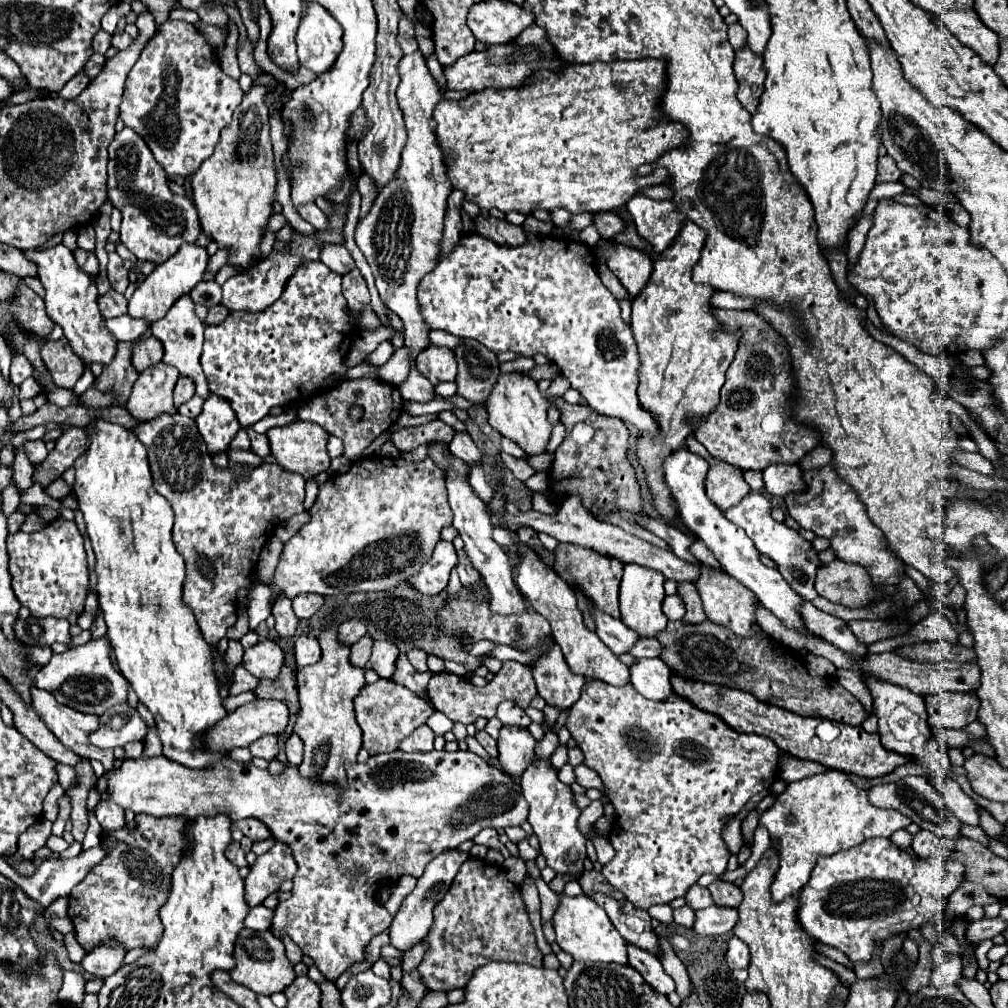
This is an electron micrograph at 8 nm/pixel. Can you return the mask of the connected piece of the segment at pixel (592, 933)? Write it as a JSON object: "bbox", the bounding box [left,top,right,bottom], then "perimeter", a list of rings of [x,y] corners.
{"bbox":[553,894,629,964],"perimeter":[[[559,894],[561,906],[553,916],[553,926],[557,934],[557,944],[561,950],[569,952],[579,962],[615,962],[615,964],[629,964],[627,958],[627,942],[621,938],[621,934],[613,928],[611,920],[607,918],[605,910],[593,902],[591,896],[575,896],[567,898],[565,894]]]}

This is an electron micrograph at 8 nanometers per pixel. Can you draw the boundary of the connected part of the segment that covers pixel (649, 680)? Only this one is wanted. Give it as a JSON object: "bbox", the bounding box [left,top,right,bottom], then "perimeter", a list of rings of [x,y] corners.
{"bbox":[631,658,671,702],"perimeter":[[[643,658],[631,666],[633,688],[649,700],[663,702],[671,690],[671,670],[659,658]]]}

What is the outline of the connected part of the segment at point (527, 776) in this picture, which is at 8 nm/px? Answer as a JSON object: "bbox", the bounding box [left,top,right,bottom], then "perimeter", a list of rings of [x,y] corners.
{"bbox":[521,760,587,876],"perimeter":[[[549,760],[533,762],[521,776],[523,796],[529,802],[529,818],[535,836],[539,838],[539,850],[545,856],[549,868],[557,874],[573,874],[579,876],[583,872],[583,860],[587,858],[585,852],[585,838],[577,828],[577,818],[581,810],[571,802],[573,794],[571,788],[559,782],[557,770],[549,766]]]}

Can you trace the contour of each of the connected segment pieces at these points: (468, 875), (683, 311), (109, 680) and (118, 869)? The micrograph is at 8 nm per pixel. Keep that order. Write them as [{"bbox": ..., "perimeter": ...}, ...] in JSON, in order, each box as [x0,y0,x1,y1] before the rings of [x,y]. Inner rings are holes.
[{"bbox":[417,858,543,990],"perimeter":[[[473,858],[461,866],[453,886],[435,906],[435,920],[425,942],[429,942],[429,950],[417,970],[431,990],[465,988],[473,972],[493,960],[543,966],[519,888],[507,880],[503,868]]]},{"bbox":[631,222,741,522],"perimeter":[[[685,222],[683,230],[679,232],[679,238],[665,250],[665,256],[653,262],[653,274],[645,286],[645,290],[631,302],[633,306],[633,318],[631,318],[631,330],[635,336],[635,342],[639,346],[639,356],[641,356],[641,370],[639,370],[639,402],[643,410],[649,410],[657,418],[657,434],[641,434],[639,432],[639,442],[635,448],[635,454],[639,458],[639,464],[643,466],[645,472],[645,482],[649,488],[649,494],[653,498],[653,506],[657,514],[665,522],[675,522],[677,518],[677,506],[671,498],[669,486],[665,486],[665,470],[663,462],[669,454],[687,448],[685,440],[689,434],[693,434],[693,422],[695,420],[705,420],[719,402],[719,392],[725,382],[725,372],[729,364],[733,362],[733,356],[737,352],[739,340],[741,340],[741,330],[735,332],[725,332],[717,318],[713,316],[713,306],[711,306],[711,296],[717,292],[713,286],[701,286],[691,280],[693,266],[697,264],[701,256],[701,246],[705,244],[705,232],[693,224]]]},{"bbox":[35,638,129,716],"perimeter":[[[99,638],[83,646],[69,648],[63,654],[53,654],[49,664],[45,664],[35,674],[35,686],[41,690],[49,690],[49,694],[53,694],[57,702],[71,706],[73,710],[101,716],[111,706],[127,702],[127,686],[129,686],[129,682],[119,672],[113,670],[109,648],[111,648],[109,640]]]},{"bbox":[69,814,189,952],"perimeter":[[[135,814],[137,818],[137,830],[127,832],[129,826],[123,826],[115,838],[115,842],[109,848],[109,858],[101,862],[101,866],[95,866],[89,870],[89,878],[81,880],[73,894],[69,896],[69,918],[75,926],[77,942],[83,946],[85,952],[101,946],[101,942],[117,940],[125,946],[125,950],[133,948],[153,948],[161,936],[163,936],[163,924],[159,920],[159,908],[167,902],[169,890],[171,890],[171,874],[173,866],[177,866],[177,860],[181,860],[181,854],[187,854],[189,836],[187,826],[189,818],[149,818],[149,814]]]}]

